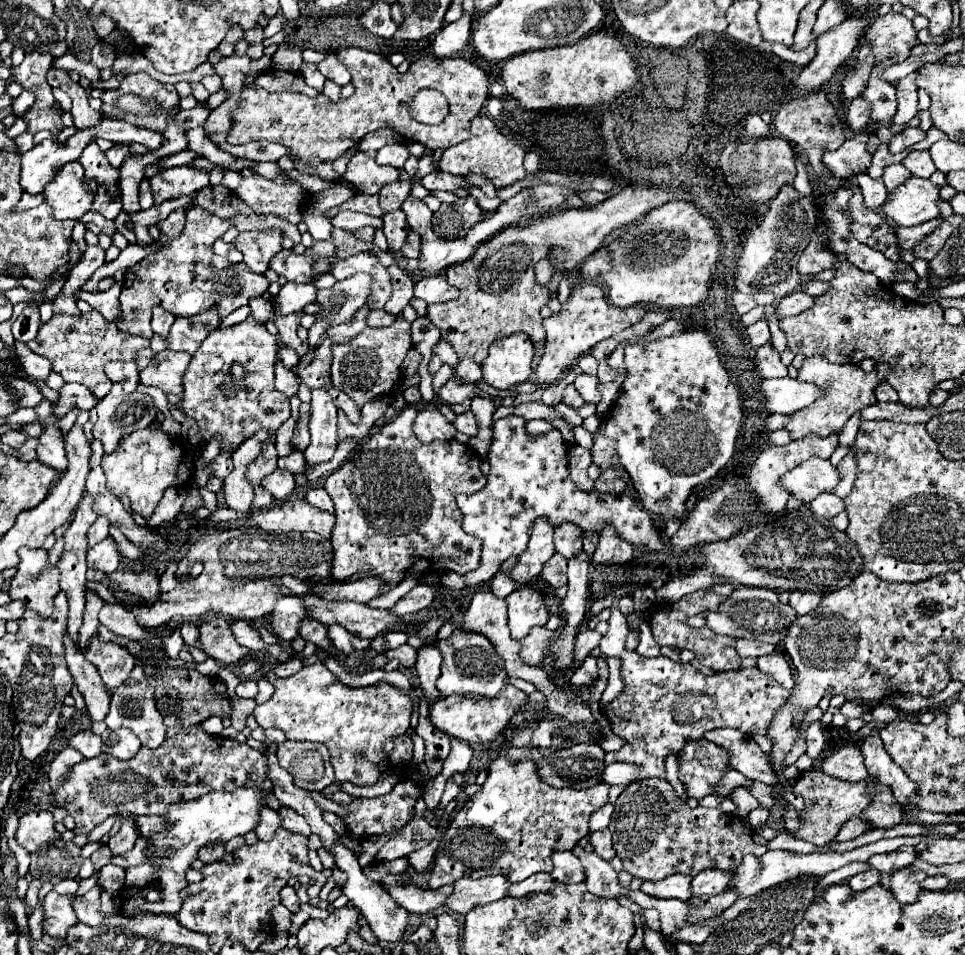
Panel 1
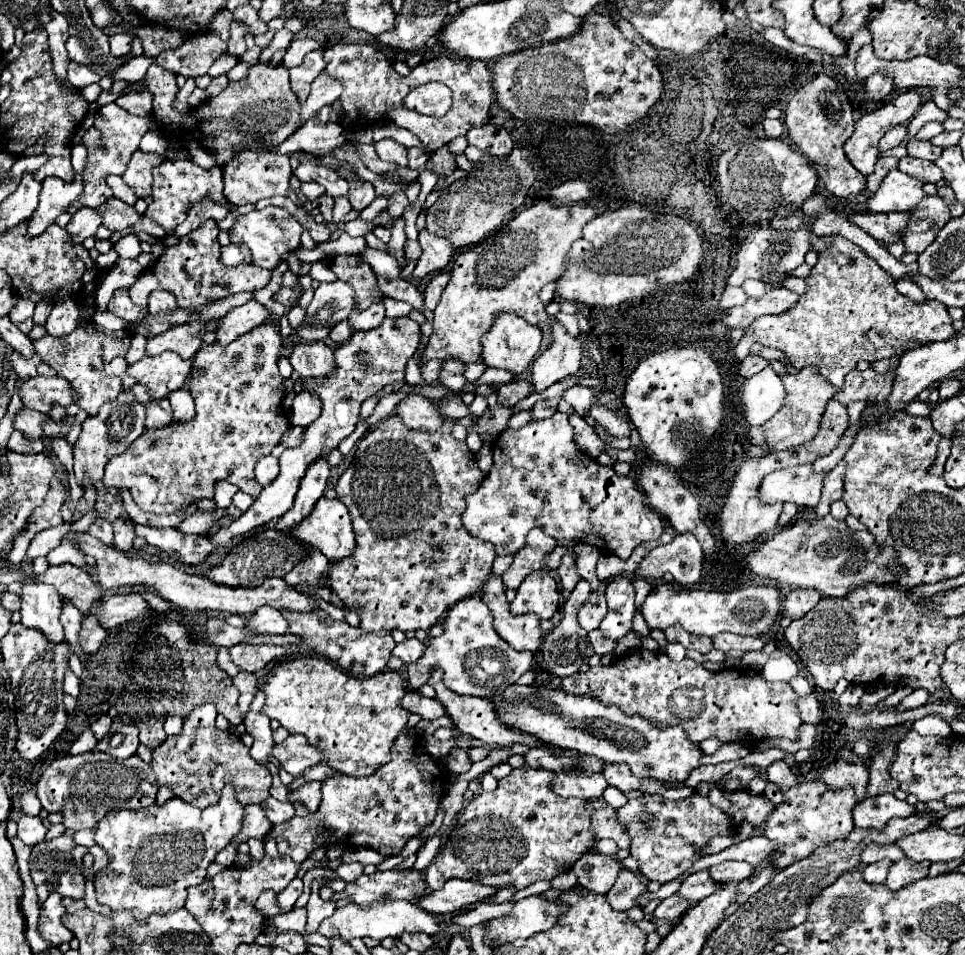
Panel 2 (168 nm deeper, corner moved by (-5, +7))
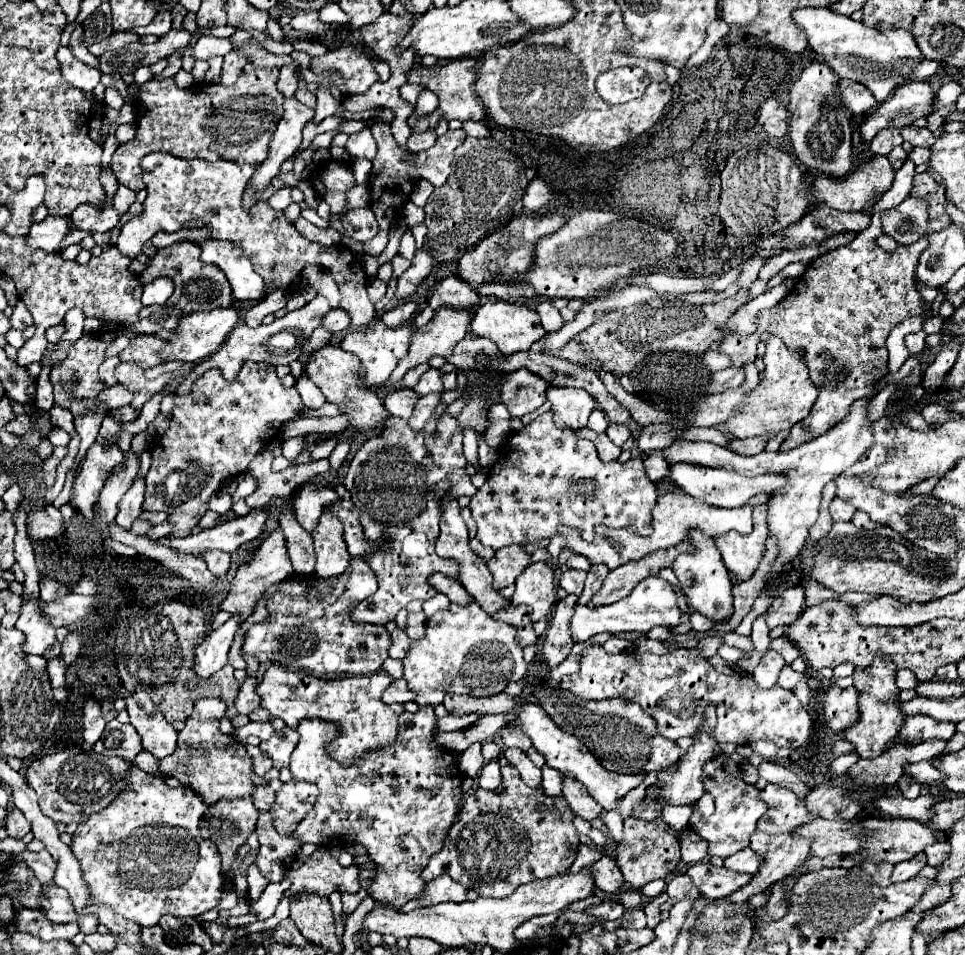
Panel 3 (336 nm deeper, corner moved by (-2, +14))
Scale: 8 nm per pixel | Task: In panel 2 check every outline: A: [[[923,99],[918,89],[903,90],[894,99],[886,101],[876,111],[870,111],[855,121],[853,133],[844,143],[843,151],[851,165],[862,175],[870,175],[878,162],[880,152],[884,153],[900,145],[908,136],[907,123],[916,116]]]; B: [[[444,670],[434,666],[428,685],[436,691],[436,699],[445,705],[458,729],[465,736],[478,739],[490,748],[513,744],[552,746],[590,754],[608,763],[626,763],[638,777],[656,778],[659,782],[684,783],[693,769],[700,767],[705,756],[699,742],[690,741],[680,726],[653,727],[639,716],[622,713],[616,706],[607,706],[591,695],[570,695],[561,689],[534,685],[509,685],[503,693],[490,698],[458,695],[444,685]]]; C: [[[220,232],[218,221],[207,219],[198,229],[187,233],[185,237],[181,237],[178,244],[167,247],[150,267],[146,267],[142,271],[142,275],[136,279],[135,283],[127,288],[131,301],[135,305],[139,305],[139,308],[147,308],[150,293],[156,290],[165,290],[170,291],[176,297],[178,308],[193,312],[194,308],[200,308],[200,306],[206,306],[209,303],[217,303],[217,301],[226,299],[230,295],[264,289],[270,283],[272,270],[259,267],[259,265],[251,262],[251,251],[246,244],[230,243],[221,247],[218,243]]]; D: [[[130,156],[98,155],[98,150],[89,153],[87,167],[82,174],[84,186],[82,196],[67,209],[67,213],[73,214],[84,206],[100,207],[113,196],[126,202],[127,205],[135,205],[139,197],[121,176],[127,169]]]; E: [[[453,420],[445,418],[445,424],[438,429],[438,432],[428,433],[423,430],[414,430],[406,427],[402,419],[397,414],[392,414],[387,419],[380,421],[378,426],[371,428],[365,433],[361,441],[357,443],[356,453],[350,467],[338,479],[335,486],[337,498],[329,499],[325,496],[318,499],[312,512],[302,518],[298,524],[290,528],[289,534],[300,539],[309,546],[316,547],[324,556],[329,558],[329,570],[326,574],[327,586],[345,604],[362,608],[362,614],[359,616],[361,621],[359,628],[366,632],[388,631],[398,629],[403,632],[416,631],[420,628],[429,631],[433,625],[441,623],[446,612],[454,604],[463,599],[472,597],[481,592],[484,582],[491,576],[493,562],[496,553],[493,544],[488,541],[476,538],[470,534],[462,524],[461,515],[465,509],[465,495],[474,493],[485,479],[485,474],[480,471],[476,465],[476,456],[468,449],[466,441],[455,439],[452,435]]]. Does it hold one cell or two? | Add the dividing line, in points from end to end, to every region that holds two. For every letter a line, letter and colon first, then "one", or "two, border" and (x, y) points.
A: two, border (906, 125), (896, 124), (890, 128), (877, 144), (879, 152)
B: two, border (489, 698), (492, 710), (498, 720), (512, 729), (534, 736), (543, 744)
C: two, border (221, 247), (220, 260), (224, 264), (235, 265), (250, 262)
D: two, border (120, 174), (109, 173), (104, 178), (113, 195)
E: two, border (336, 498), (347, 509), (354, 533), (354, 545), (349, 554), (335, 557), (329, 562)

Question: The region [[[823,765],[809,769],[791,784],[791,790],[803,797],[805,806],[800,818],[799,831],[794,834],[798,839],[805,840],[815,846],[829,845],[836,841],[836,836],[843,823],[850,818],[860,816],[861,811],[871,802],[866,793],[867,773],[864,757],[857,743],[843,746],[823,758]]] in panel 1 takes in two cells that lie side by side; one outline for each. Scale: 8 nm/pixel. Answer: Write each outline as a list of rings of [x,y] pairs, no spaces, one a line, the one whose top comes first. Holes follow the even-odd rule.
[[[857,743],[843,746],[822,761],[823,765],[819,764],[818,768],[834,779],[859,783],[870,777]]]
[[[818,767],[802,773],[790,788],[805,801],[803,812],[797,814],[801,825],[794,836],[815,844],[815,846],[825,846],[836,841],[836,836],[843,827],[843,823],[852,817],[860,816],[861,811],[865,811],[865,807],[871,802],[870,795],[866,793],[865,781],[852,783],[834,779]]]

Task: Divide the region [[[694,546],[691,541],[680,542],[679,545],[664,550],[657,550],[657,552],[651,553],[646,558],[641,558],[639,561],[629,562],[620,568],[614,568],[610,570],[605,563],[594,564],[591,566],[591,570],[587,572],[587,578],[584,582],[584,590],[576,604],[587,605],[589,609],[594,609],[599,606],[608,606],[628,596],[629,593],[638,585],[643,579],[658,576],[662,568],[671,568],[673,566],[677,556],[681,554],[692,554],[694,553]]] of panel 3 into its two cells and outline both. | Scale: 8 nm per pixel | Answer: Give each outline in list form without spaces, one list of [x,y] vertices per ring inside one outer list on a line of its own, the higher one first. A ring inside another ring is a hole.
[[[691,541],[664,550],[657,550],[639,561],[629,562],[620,568],[610,570],[601,589],[587,602],[589,609],[608,606],[628,596],[643,579],[658,576],[662,568],[671,568],[677,556],[694,553]]]
[[[605,563],[594,564],[590,569],[591,570],[586,573],[587,578],[584,582],[584,590],[581,595],[578,596],[576,604],[587,605],[587,602],[591,600],[593,595],[601,589],[605,577],[610,573],[610,569]]]

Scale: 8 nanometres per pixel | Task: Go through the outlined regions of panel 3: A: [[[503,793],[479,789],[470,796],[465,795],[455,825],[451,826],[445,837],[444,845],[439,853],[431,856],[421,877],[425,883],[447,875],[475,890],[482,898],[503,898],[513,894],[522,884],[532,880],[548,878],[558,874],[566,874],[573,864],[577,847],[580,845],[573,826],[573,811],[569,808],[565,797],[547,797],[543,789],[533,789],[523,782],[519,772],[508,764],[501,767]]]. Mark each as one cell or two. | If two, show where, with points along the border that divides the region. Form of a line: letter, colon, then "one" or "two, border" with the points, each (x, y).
A: one

